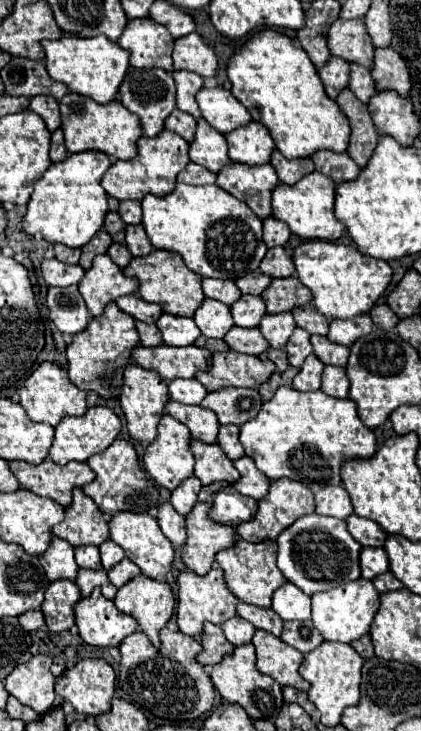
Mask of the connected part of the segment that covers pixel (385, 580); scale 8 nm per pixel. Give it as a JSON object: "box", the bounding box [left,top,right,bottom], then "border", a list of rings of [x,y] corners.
{"box":[372,572,404,592],"border":[[[384,572],[384,574],[376,576],[376,578],[372,580],[372,584],[374,584],[376,590],[380,590],[380,592],[388,592],[388,590],[400,590],[400,588],[404,588],[404,584],[402,584],[392,572]]]}

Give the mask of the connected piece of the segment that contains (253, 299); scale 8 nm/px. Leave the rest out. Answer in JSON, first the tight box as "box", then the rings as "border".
{"box":[230,296,266,328],"border":[[[240,296],[230,306],[230,310],[236,326],[244,328],[256,328],[260,324],[260,318],[266,314],[266,306],[260,296]]]}

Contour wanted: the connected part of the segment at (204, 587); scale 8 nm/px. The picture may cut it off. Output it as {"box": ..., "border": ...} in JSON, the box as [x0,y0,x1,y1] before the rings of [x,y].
{"box":[176,568,238,636],"border":[[[212,568],[204,576],[194,574],[192,570],[180,572],[180,576],[178,576],[178,608],[176,608],[176,622],[178,622],[180,632],[184,632],[188,636],[198,636],[202,632],[204,622],[222,624],[222,622],[230,620],[232,616],[236,616],[236,604],[238,604],[238,598],[234,594],[230,594],[230,590],[226,588],[220,568]]]}

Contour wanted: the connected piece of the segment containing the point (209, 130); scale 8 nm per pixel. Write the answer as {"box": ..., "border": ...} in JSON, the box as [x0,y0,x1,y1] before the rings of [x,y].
{"box":[188,118,230,172],"border":[[[198,118],[194,140],[190,142],[188,156],[192,162],[206,166],[212,172],[218,172],[224,164],[230,162],[226,140],[218,130],[214,130],[204,118]]]}

